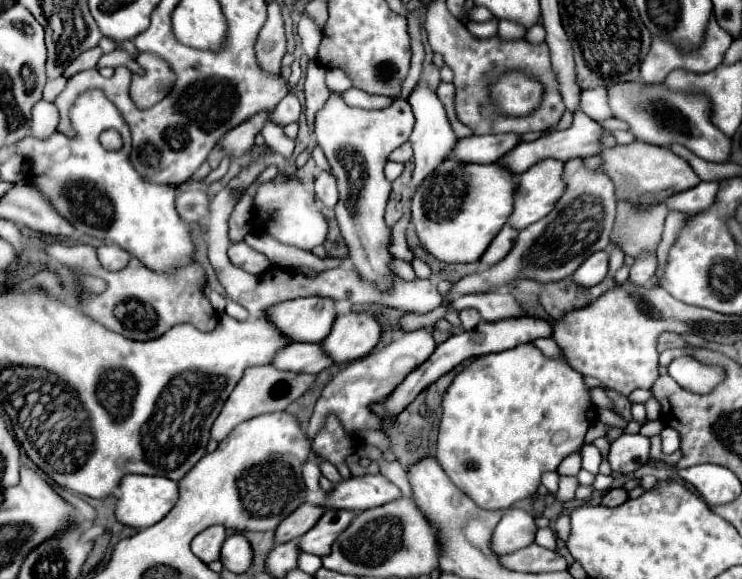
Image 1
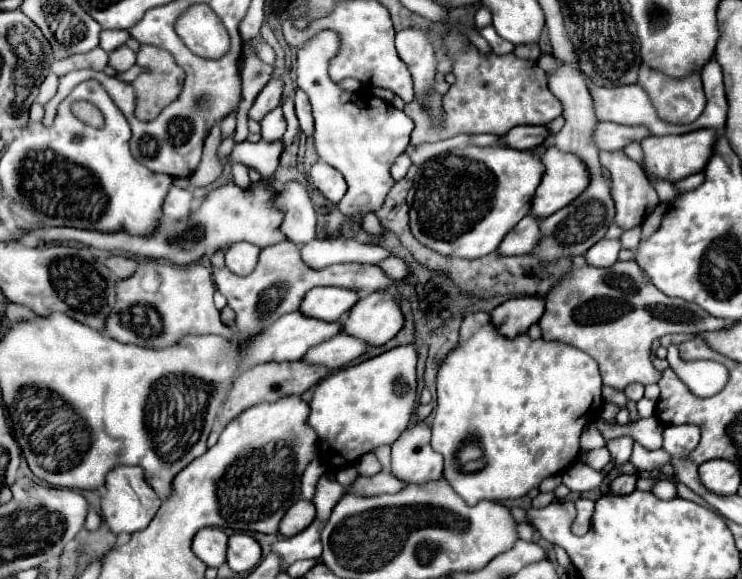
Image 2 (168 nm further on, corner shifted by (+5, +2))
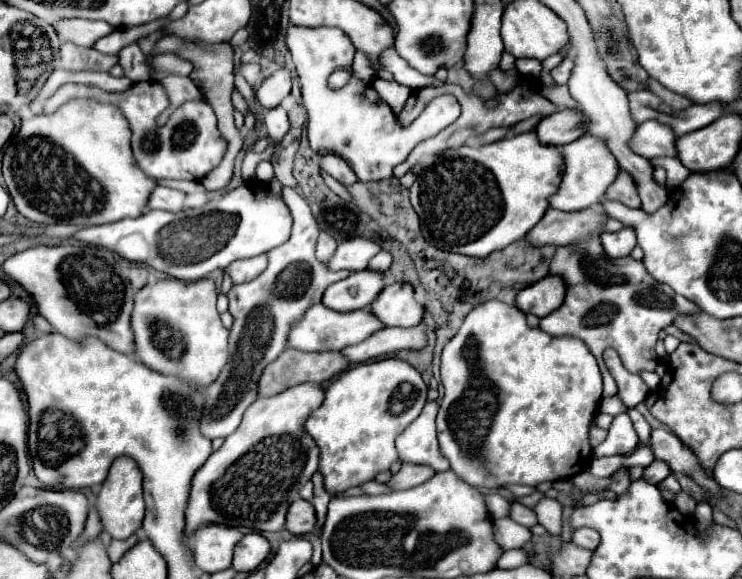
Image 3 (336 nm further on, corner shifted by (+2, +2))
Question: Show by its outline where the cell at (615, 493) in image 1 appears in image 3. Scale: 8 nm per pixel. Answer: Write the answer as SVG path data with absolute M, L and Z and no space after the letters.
M653 460L651 462L651 466L645 470L645 474L643 474L643 478L647 478L647 480L651 480L651 482L661 482L661 480L665 480L667 476L671 476L673 474L673 470L671 470L671 466L667 466L667 462L661 462L661 460Z

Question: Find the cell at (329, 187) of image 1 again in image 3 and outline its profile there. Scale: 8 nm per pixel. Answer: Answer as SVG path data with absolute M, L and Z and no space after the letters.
M325 154L323 156L323 168L341 184L353 184L357 180L355 172L349 168L349 164L335 154Z

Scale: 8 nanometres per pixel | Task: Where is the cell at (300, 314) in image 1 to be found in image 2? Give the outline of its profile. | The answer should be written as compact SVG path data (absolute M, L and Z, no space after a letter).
M312 288L300 302L300 312L308 318L338 322L358 300L358 294L352 290L340 288Z

